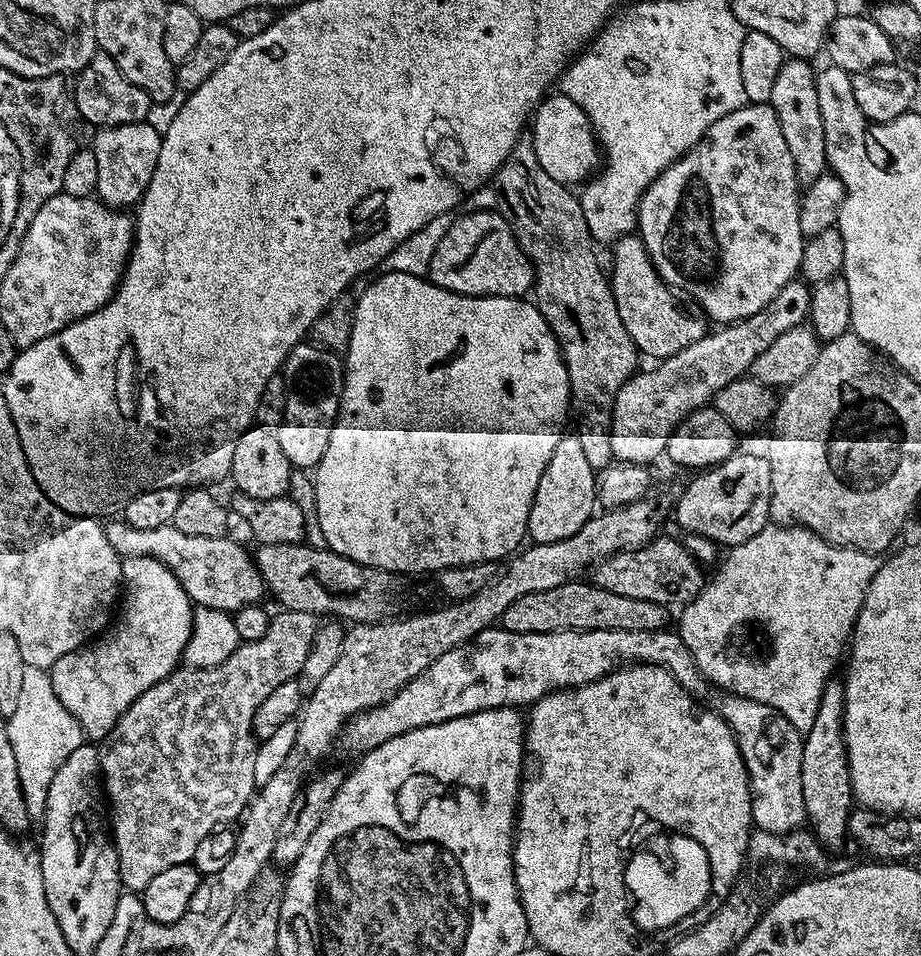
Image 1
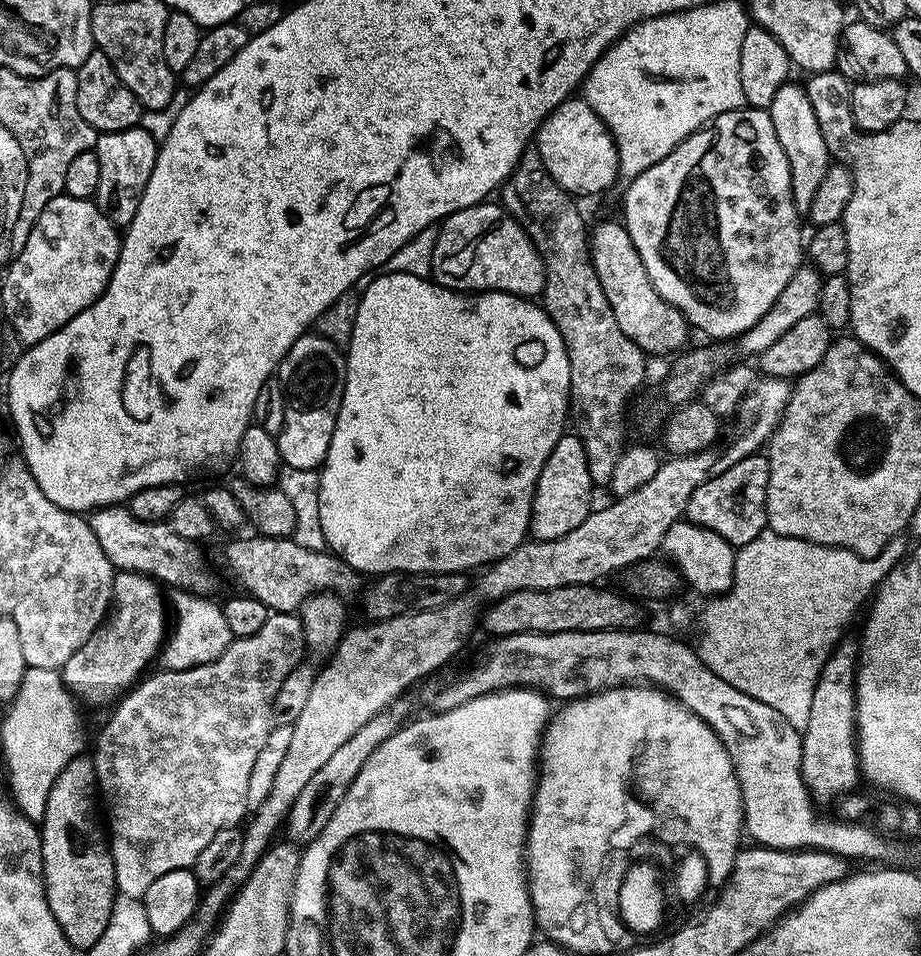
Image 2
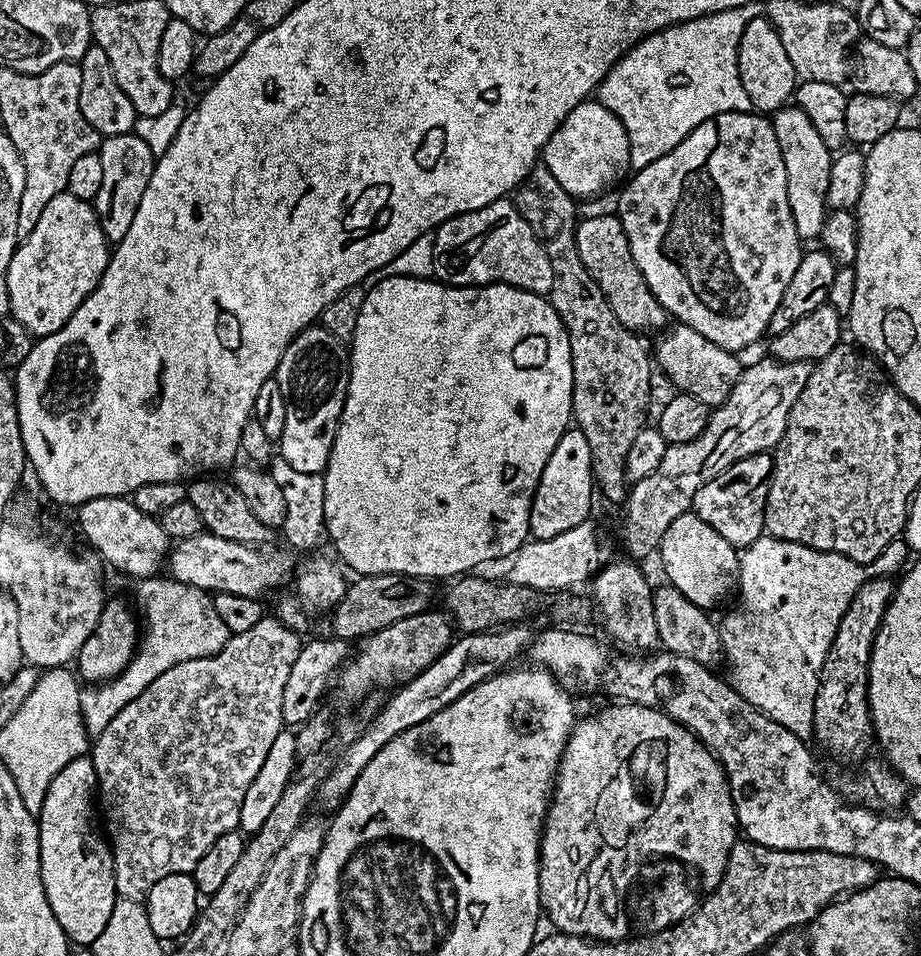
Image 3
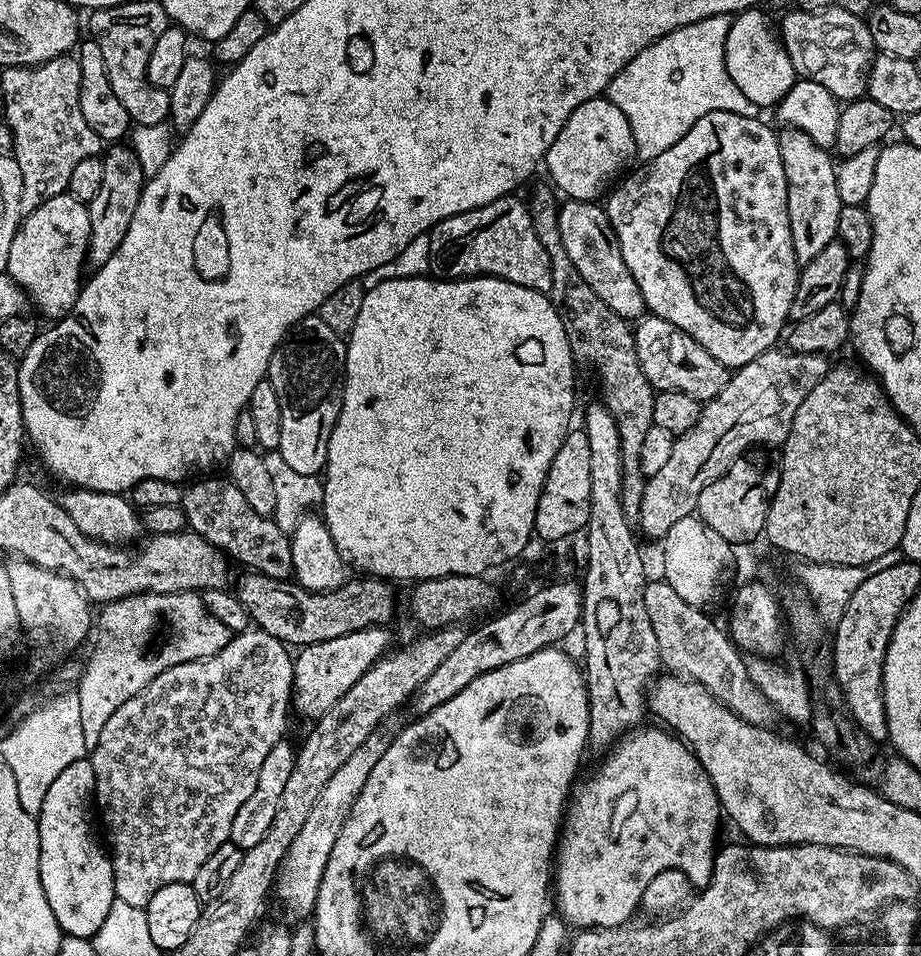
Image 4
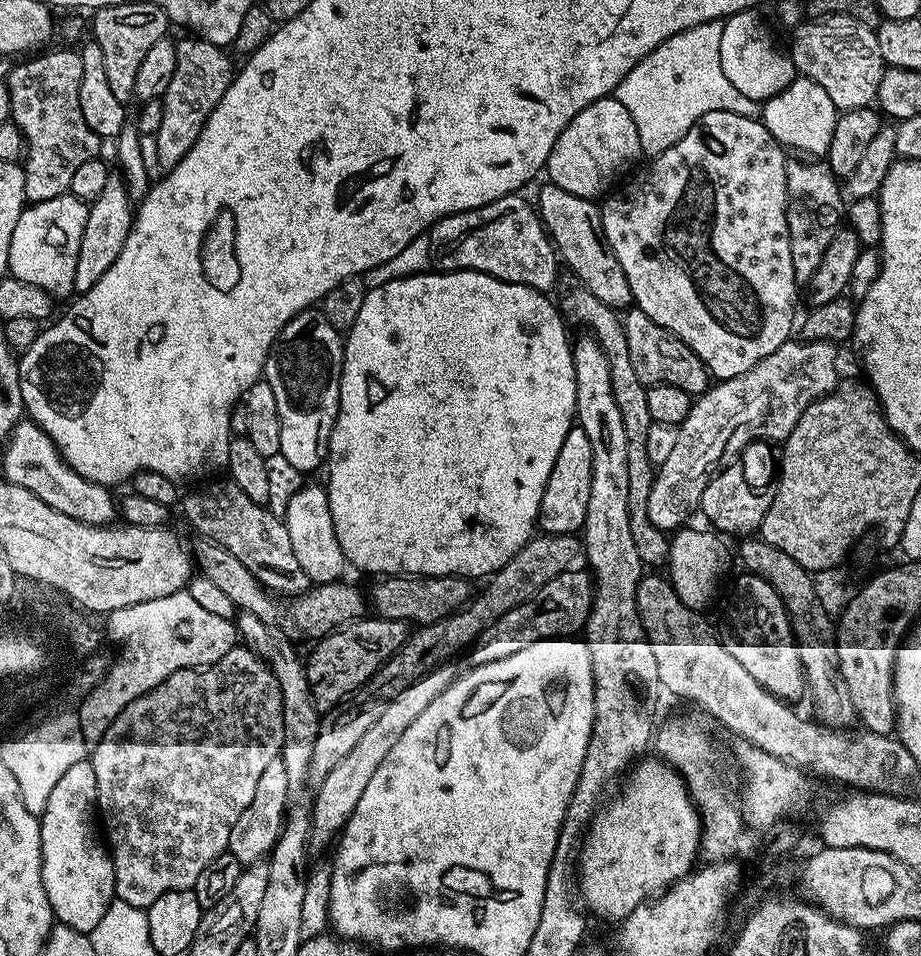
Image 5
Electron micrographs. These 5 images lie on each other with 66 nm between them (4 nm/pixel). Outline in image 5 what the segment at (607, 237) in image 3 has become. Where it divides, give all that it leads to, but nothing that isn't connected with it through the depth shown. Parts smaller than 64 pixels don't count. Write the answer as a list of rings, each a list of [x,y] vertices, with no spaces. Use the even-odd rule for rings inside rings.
[[[545,183],[540,192],[538,215],[544,225],[561,261],[569,264],[571,275],[579,278],[606,306],[624,310],[633,303],[630,282],[626,282],[626,274],[622,270],[622,262],[612,253],[608,239],[602,230],[600,209],[589,197],[575,196],[559,188],[557,184]]]

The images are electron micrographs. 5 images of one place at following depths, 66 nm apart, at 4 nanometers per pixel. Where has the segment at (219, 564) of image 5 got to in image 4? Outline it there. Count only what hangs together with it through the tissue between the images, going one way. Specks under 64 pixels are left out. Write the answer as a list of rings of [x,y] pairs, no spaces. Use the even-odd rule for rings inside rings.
[[[244,570],[241,573],[241,576],[236,580],[234,593],[248,611],[251,623],[289,646],[330,642],[330,638],[342,638],[342,634],[388,626],[391,625],[392,615],[396,612],[396,592],[392,589],[395,587],[383,578],[360,578],[364,580],[348,578],[345,579],[342,586],[329,592],[311,592],[291,579],[270,578],[262,575],[261,572],[251,570]]]

